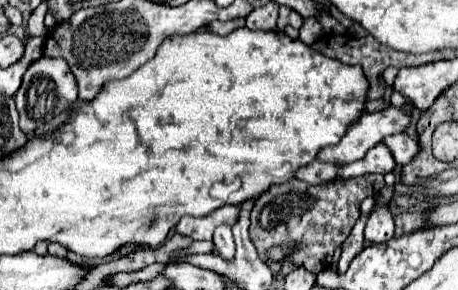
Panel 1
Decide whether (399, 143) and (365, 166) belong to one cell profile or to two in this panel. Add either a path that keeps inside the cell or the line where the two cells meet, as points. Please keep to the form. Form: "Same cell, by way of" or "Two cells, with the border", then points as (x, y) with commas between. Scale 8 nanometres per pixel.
Two cells, with the border (382, 143), (386, 145), (387, 151), (390, 151), (390, 154), (394, 157), (395, 163), (397, 165)

